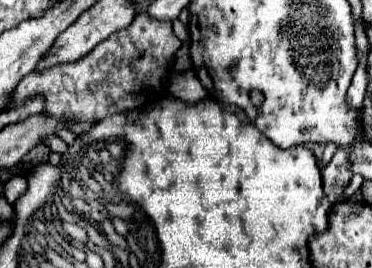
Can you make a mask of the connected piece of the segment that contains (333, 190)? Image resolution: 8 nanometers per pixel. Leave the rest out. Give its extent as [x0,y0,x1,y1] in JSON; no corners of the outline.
[323,145,353,205]

